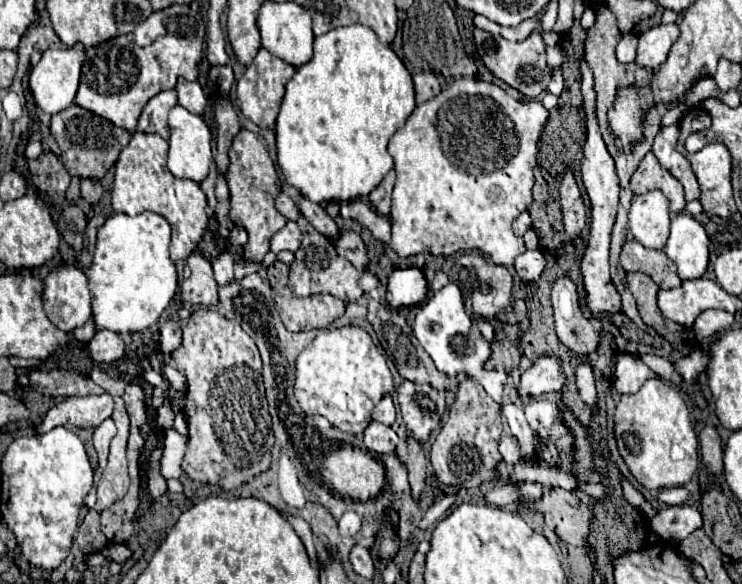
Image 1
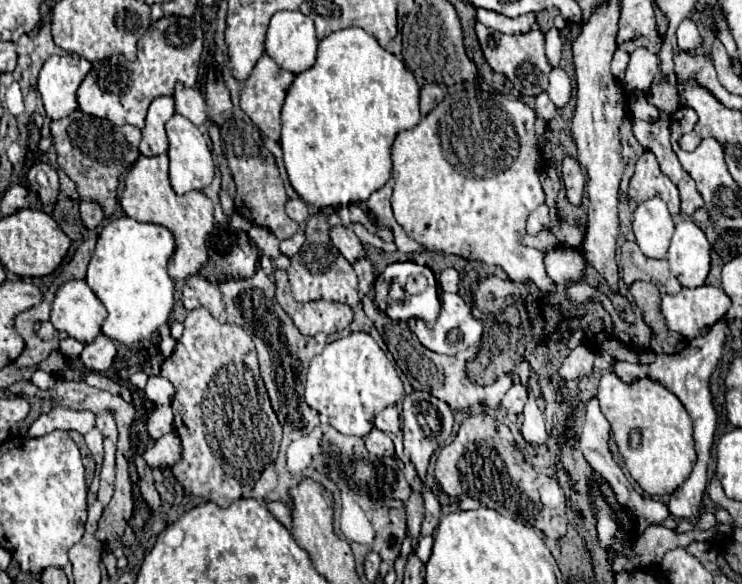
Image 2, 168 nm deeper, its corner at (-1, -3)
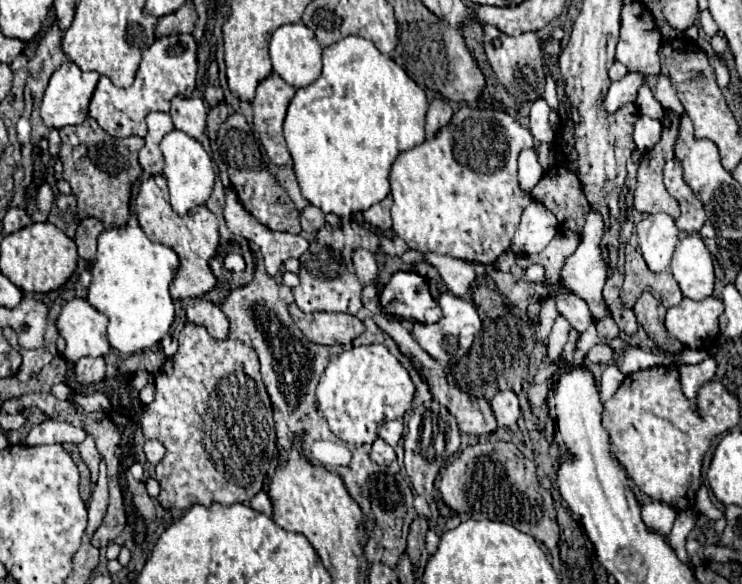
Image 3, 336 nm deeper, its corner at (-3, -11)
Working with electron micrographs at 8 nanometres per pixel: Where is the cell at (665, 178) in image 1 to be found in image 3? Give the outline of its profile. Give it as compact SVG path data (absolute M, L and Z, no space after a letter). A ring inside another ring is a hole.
M666 112L662 120L662 140L648 152L644 152L638 168L638 186L634 192L634 208L638 212L666 212L674 220L680 216L678 202L668 194L662 182L662 168L668 158L674 158L674 142L680 118L674 112Z

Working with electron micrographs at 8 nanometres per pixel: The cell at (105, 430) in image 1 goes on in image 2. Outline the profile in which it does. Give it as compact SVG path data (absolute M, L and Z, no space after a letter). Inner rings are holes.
M92 428L86 436L84 436L84 440L86 440L86 446L88 446L88 450L92 452L92 456L94 456L94 460L96 460L96 470L100 470L100 466L102 466L102 432L98 430L98 428Z

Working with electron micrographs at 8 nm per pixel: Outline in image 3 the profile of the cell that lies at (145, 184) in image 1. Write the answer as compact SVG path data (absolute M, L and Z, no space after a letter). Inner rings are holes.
M158 174L158 176L150 176L146 182L140 184L140 190L138 190L138 196L136 196L136 218L138 218L140 228L144 230L144 234L152 242L160 242L160 244L170 246L180 258L178 274L170 284L170 294L172 294L174 300L196 298L196 296L206 294L208 290L214 288L216 278L214 278L208 262L216 254L220 236L218 236L218 220L204 204L194 208L194 212L190 212L190 214L178 216L170 208L166 176Z

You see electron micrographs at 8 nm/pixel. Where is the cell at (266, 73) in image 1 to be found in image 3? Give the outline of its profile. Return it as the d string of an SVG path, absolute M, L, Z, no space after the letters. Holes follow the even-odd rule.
M270 74L256 88L252 102L254 110L254 130L260 136L260 142L274 164L288 164L290 154L282 134L282 122L286 108L296 94L296 88L286 84L278 74Z

